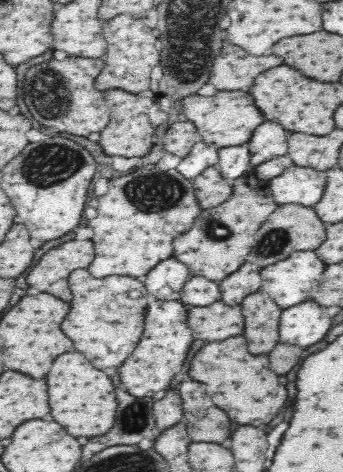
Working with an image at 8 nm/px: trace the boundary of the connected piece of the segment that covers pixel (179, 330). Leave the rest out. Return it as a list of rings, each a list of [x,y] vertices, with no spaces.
[[[154,300],[148,304],[146,328],[132,356],[118,368],[126,392],[138,398],[158,397],[170,386],[170,380],[182,370],[186,354],[192,344],[192,330],[188,328],[188,312],[176,300]]]

